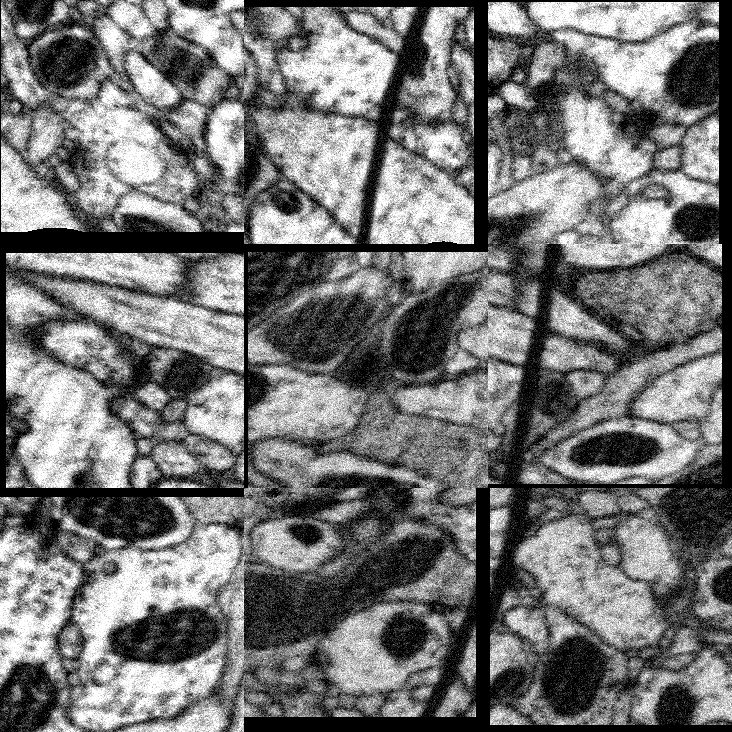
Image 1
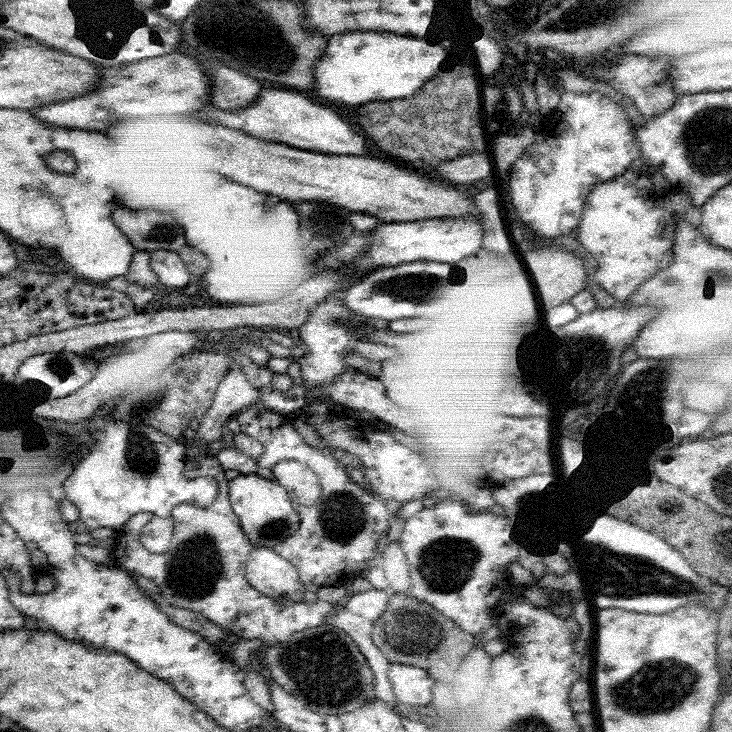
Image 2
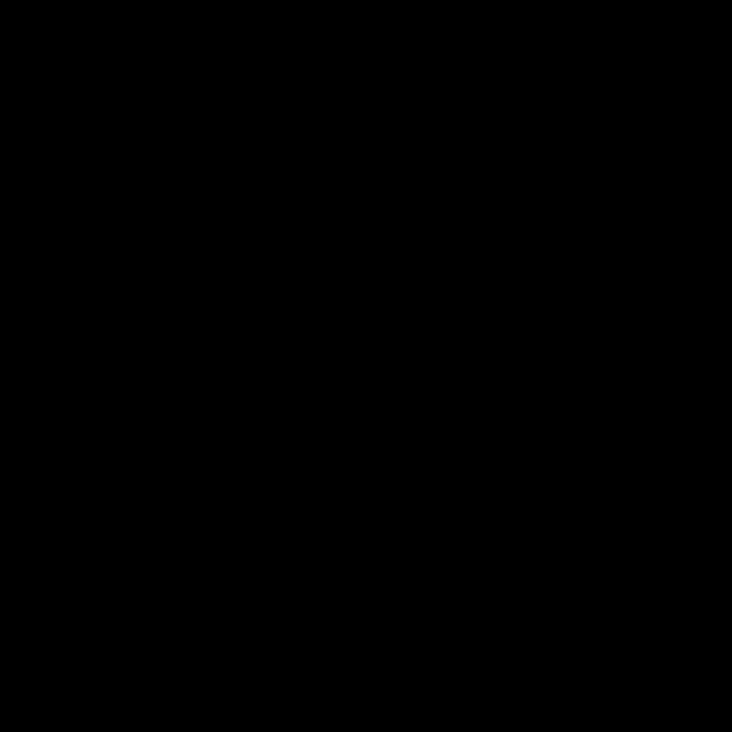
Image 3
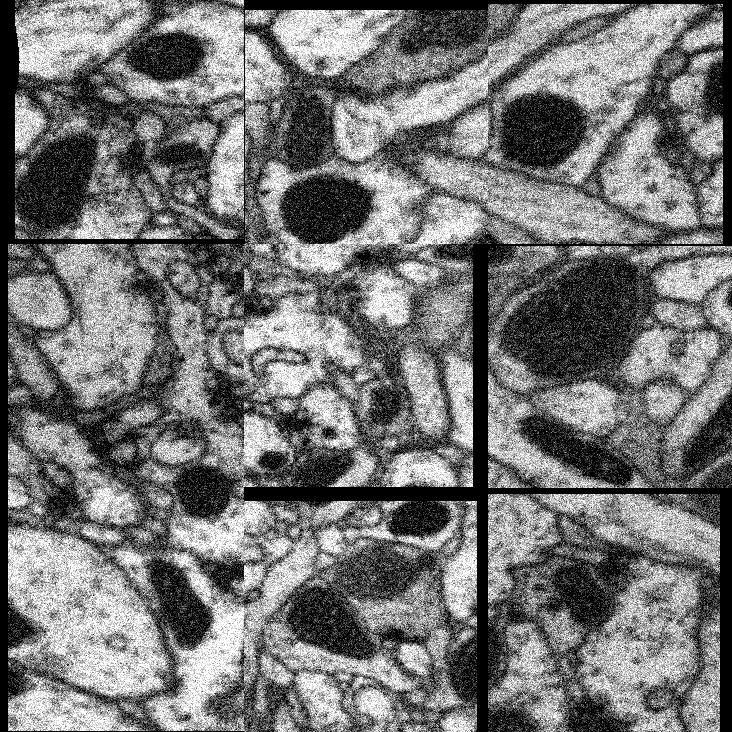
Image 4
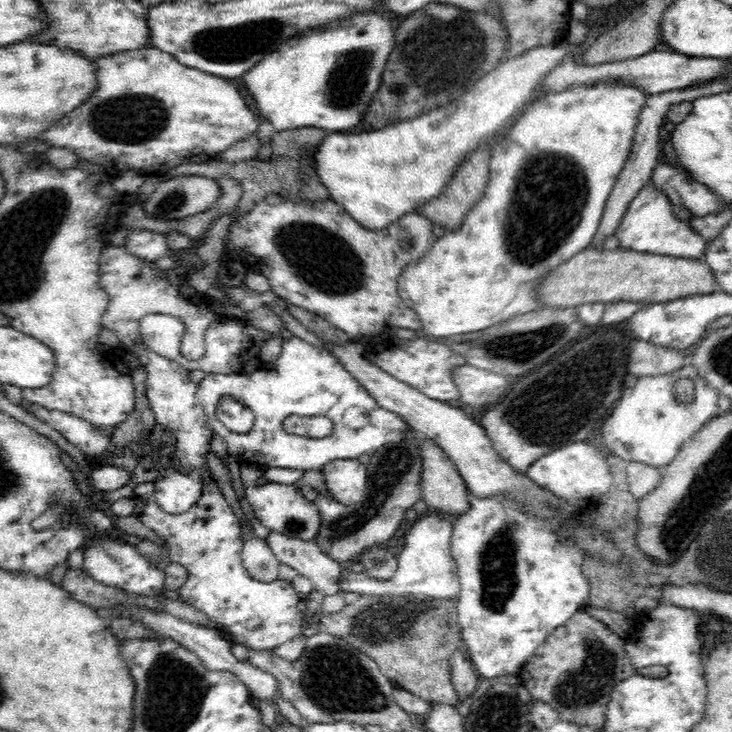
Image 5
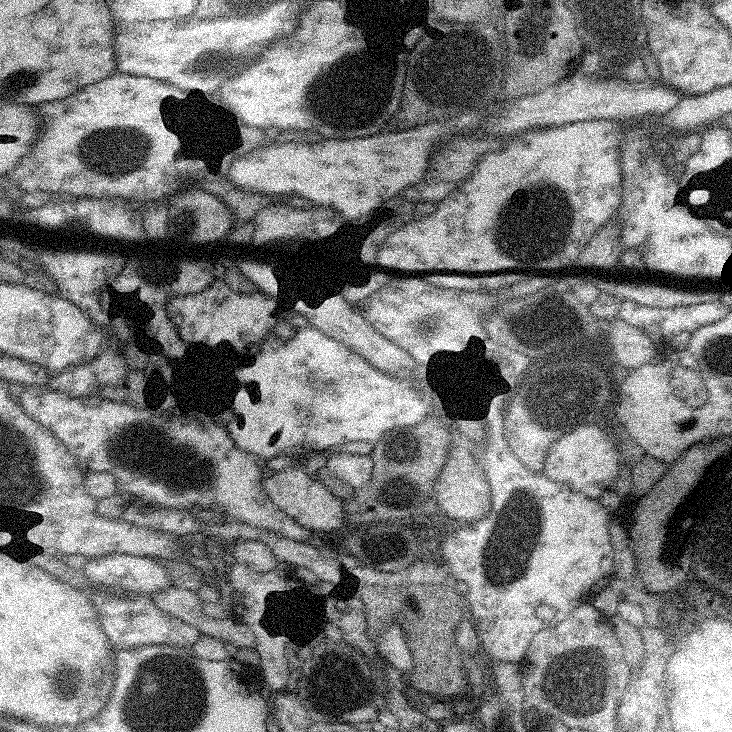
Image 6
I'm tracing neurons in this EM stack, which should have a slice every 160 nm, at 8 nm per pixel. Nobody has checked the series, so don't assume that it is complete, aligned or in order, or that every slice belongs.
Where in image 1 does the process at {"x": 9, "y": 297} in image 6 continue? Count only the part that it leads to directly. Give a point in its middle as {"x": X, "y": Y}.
{"x": 294, "y": 544}

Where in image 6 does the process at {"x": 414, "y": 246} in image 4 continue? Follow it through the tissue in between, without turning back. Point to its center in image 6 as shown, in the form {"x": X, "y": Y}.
{"x": 496, "y": 244}

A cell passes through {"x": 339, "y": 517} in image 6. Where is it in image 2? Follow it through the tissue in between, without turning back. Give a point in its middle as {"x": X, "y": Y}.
{"x": 265, "y": 512}

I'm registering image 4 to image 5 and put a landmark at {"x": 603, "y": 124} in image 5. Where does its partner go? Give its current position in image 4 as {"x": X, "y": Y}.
{"x": 604, "y": 76}

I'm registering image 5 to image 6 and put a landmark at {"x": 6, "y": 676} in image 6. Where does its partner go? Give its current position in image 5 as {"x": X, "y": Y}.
{"x": 12, "y": 690}

